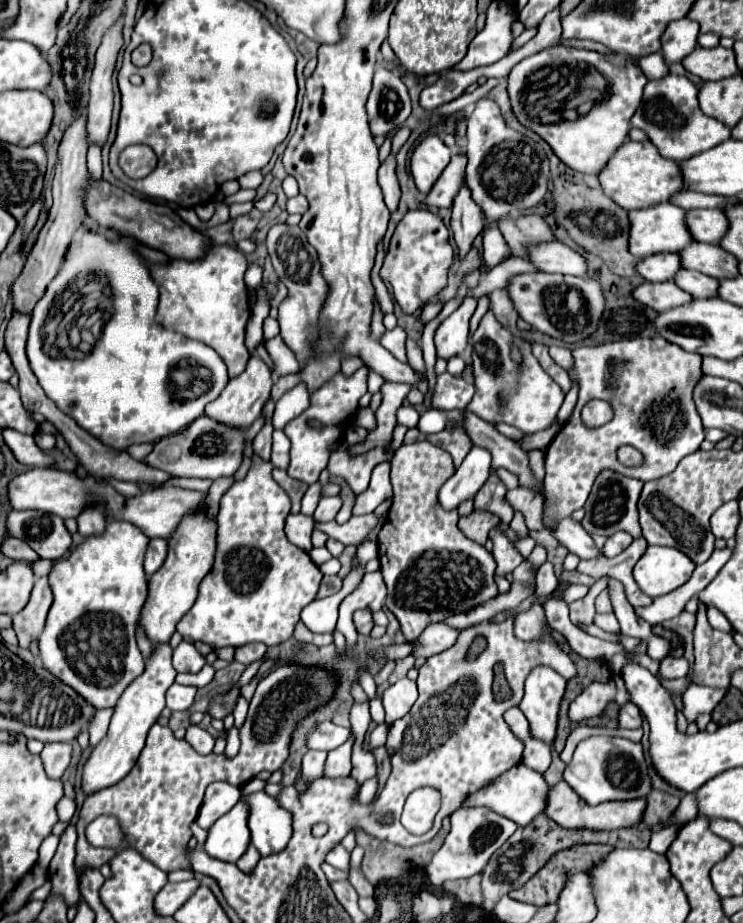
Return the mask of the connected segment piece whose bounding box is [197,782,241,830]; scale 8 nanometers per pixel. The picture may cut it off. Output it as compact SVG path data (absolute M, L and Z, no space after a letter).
M227 782L209 784L207 792L205 792L205 800L199 808L197 824L203 830L209 830L209 826L213 826L217 822L217 818L227 814L227 810L233 808L239 798L241 798L241 790L237 786L231 786Z

